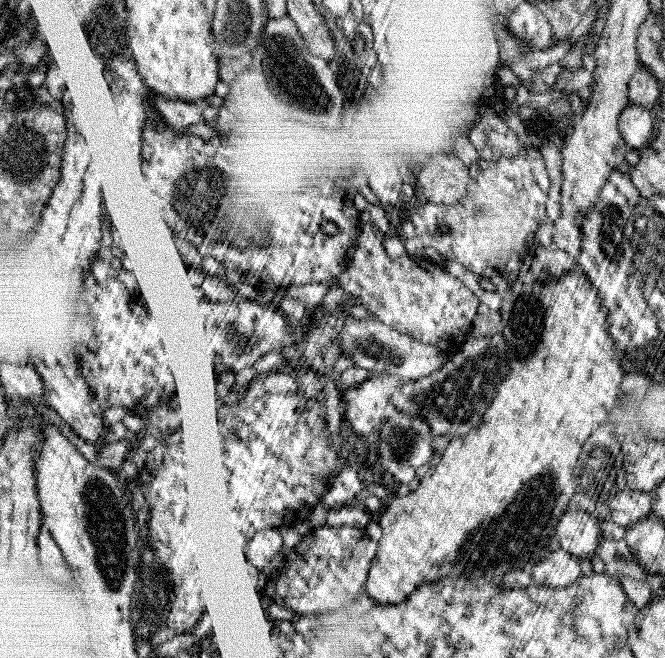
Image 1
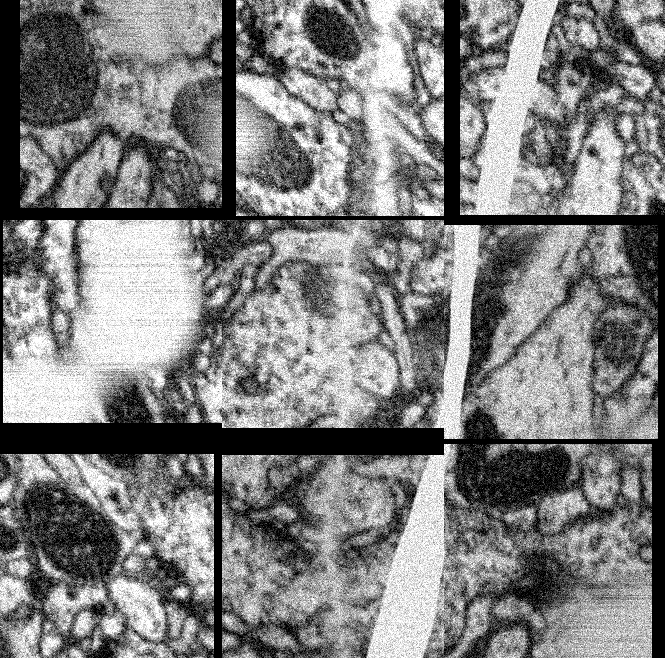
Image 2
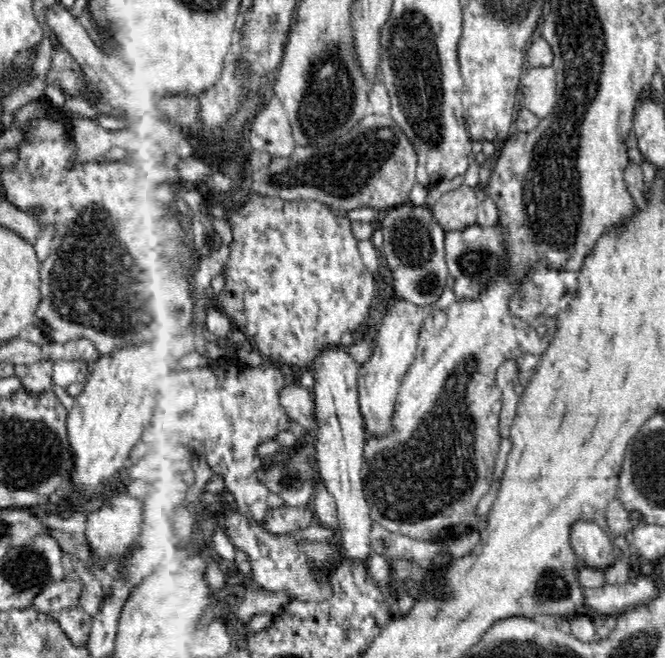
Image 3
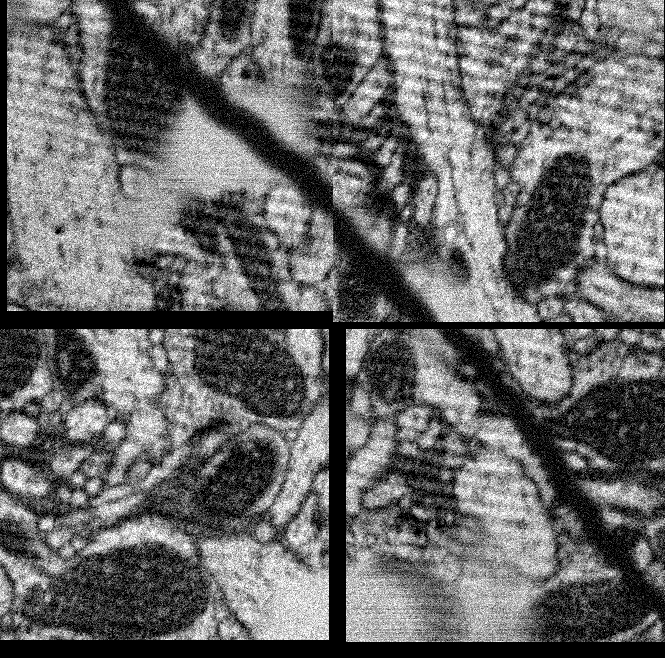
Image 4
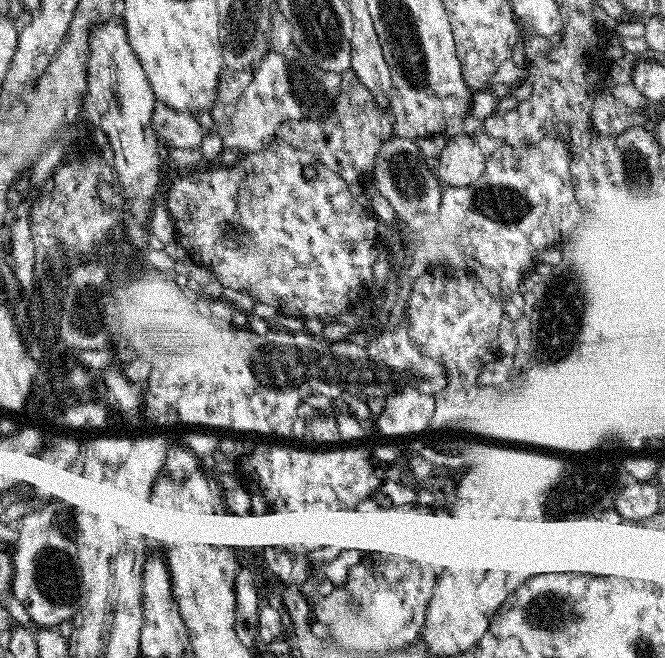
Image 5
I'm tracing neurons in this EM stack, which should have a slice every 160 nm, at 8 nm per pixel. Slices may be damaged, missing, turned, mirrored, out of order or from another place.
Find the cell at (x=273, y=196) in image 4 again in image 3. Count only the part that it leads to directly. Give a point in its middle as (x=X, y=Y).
(x=395, y=343)

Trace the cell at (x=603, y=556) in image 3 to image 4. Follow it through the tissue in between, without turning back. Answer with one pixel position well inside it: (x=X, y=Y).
(x=84, y=424)

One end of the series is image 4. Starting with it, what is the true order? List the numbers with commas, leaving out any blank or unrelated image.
4, 3, 5, 1, 2

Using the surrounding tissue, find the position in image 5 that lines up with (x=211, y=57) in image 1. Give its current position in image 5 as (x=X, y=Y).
(x=222, y=71)

